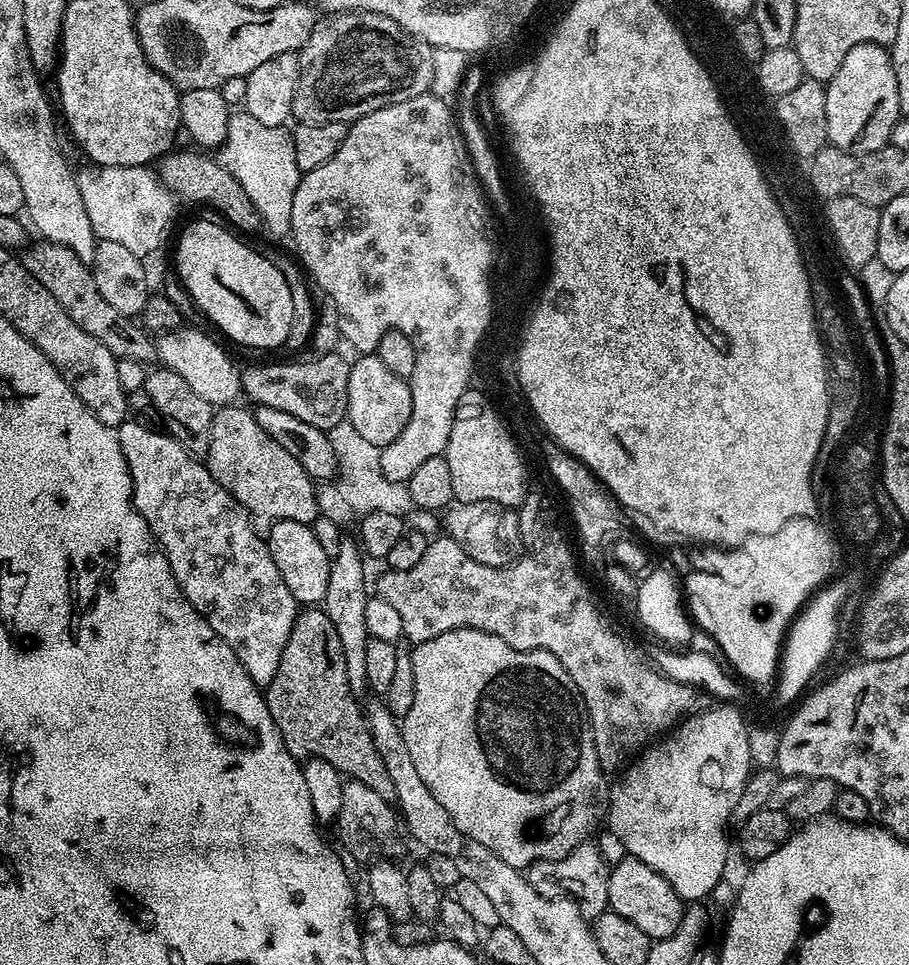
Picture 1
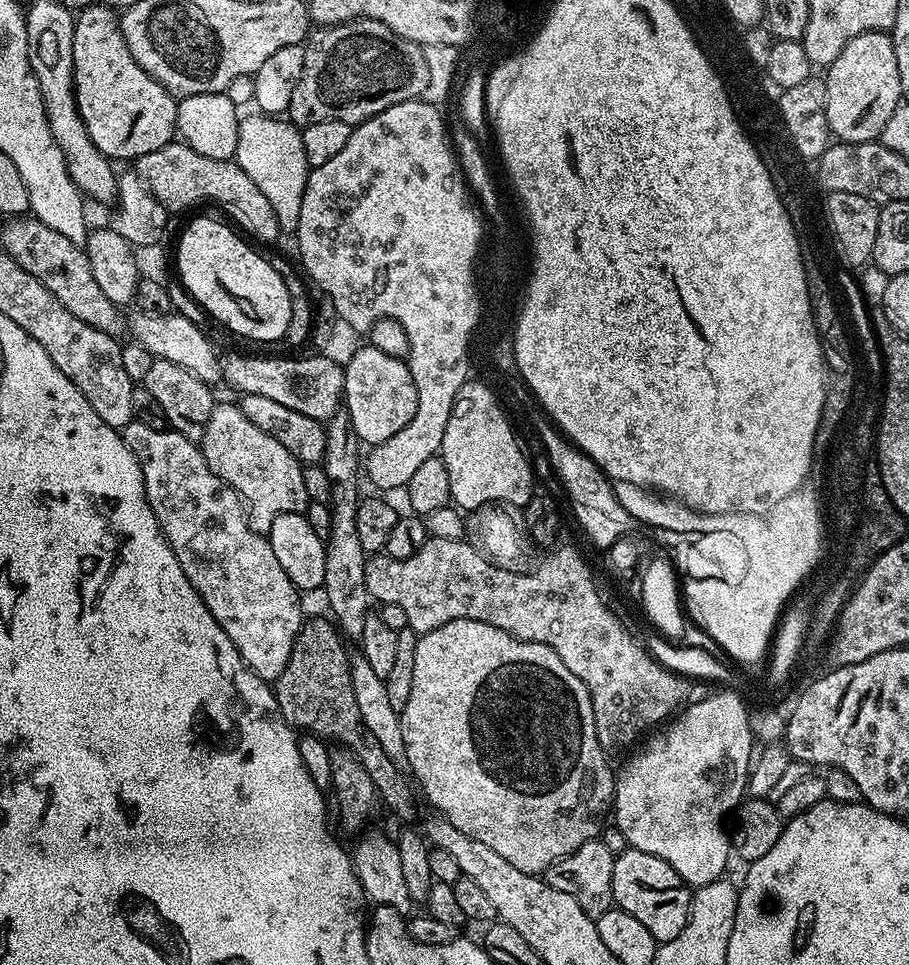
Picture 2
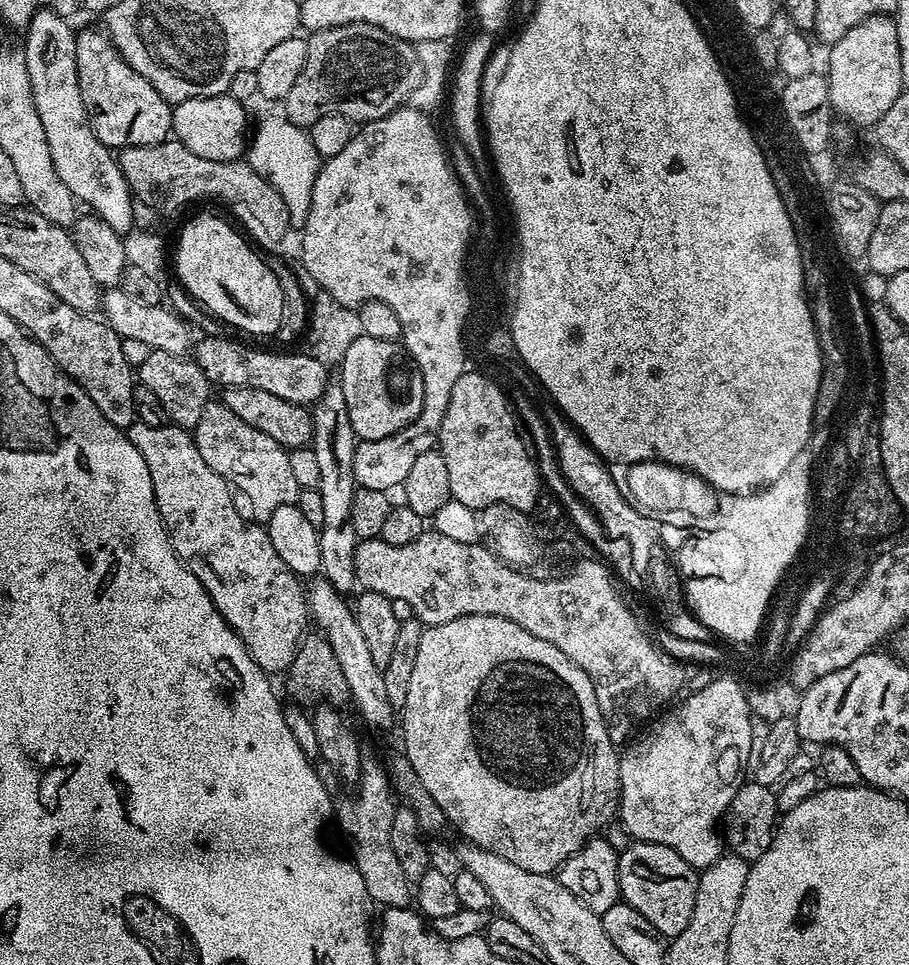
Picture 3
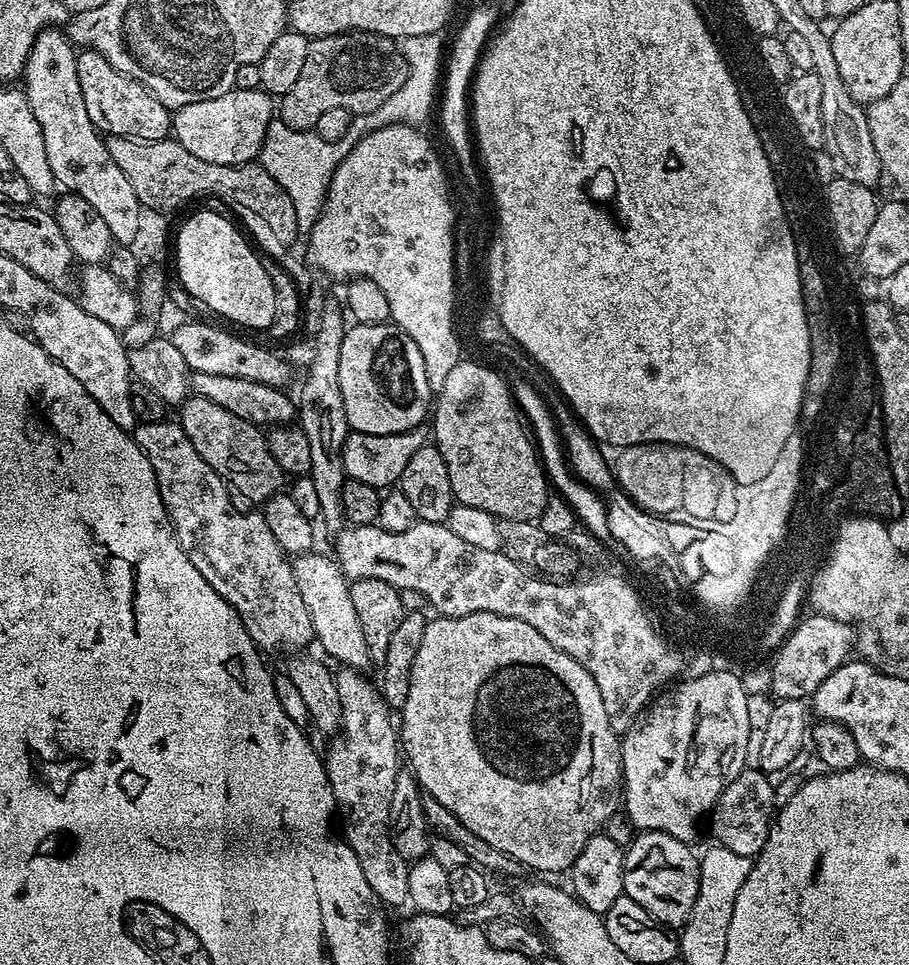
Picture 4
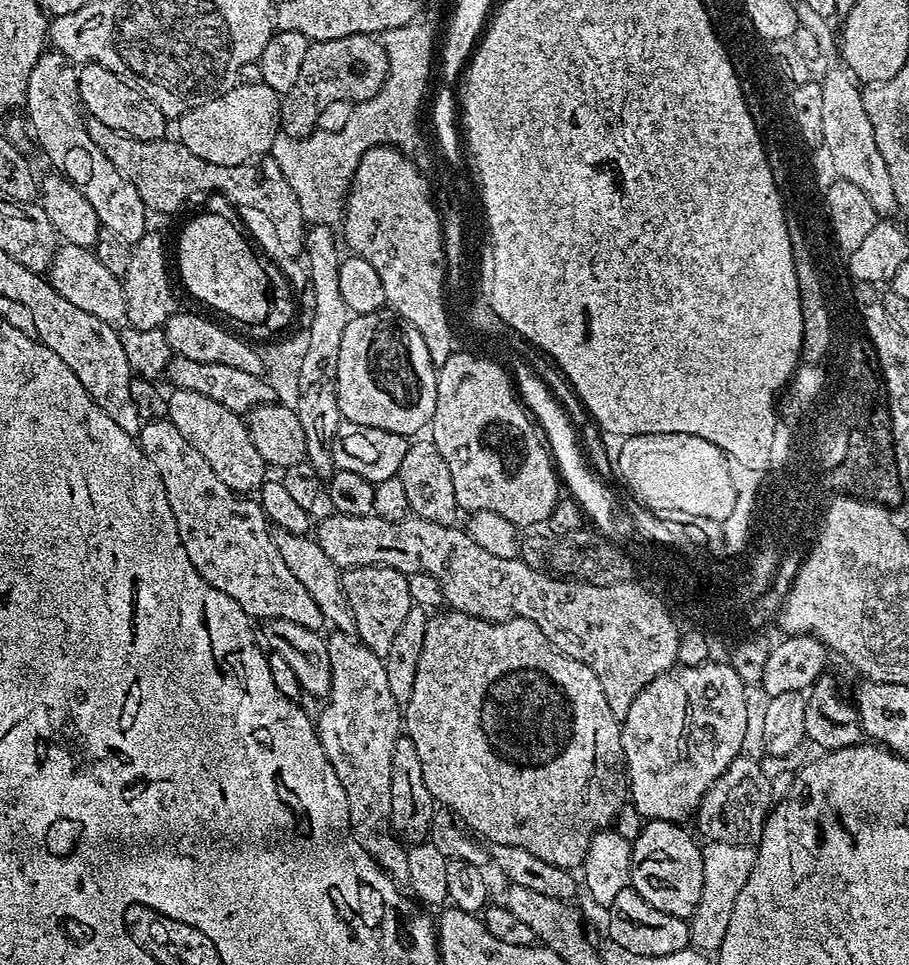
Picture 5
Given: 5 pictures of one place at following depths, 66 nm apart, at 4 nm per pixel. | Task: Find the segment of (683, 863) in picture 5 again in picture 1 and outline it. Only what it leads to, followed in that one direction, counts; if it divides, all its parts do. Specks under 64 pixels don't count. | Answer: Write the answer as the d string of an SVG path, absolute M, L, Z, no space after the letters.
M626 855L624 860L611 865L608 881L608 907L626 922L634 922L642 934L646 934L649 940L655 942L665 940L678 930L686 911L685 901L677 894L676 888L670 886L670 882L658 870L650 870L646 862L638 858Z

